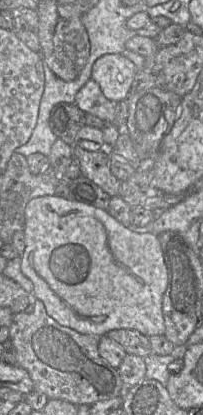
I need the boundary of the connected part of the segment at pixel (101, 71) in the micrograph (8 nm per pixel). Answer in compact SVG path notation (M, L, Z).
M106 54L93 65L91 78L99 84L107 99L118 103L128 98L137 72L135 64L123 54Z

